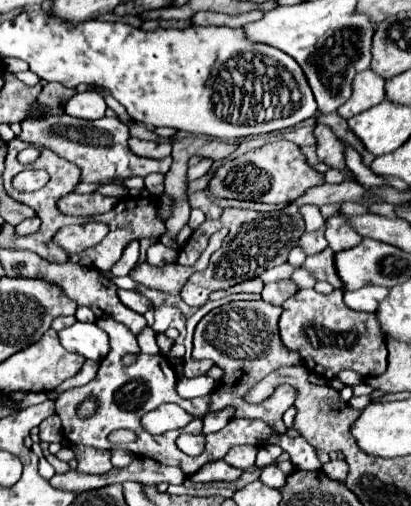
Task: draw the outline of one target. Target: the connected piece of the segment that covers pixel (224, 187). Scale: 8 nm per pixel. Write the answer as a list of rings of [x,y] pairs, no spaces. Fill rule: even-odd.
[[[287,140],[265,144],[257,150],[251,150],[235,160],[225,162],[209,182],[209,188],[219,198],[237,198],[237,200],[257,200],[267,204],[287,204],[307,188],[323,182],[323,174],[315,172],[301,154],[299,146]]]

